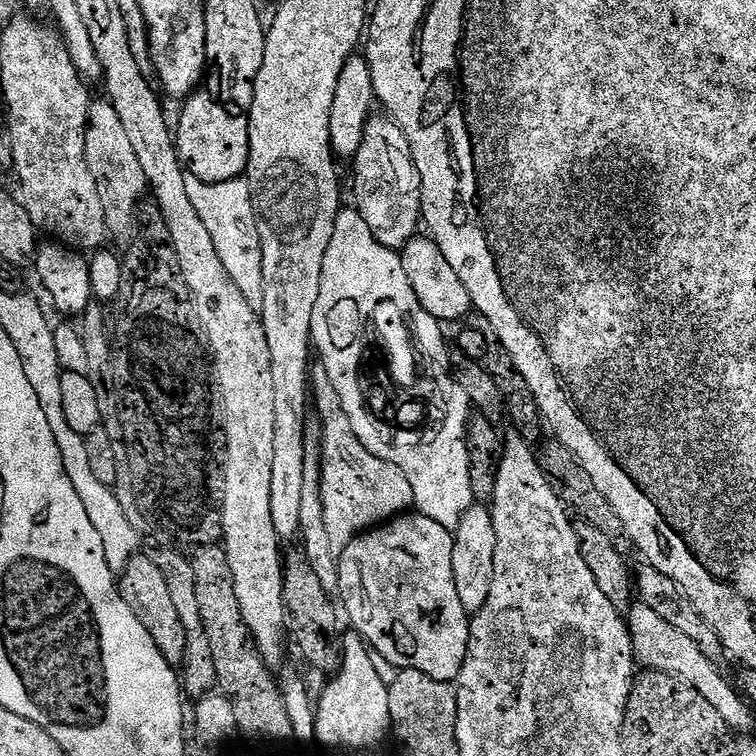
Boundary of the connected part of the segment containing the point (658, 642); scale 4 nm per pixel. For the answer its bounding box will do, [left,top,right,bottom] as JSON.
[626,602,752,730]

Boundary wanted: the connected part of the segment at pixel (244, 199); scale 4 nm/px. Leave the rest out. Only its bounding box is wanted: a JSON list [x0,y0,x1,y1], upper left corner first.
[184,171,264,310]

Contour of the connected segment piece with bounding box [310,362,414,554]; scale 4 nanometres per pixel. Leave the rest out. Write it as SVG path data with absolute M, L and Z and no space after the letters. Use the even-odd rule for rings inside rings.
M316 362L310 368L310 396L314 401L314 412L320 421L322 442L320 443L320 469L322 478L322 506L326 510L326 530L330 533L330 546L334 546L337 554L346 550L356 536L401 515L407 513L414 505L414 490L410 490L410 482L406 474L398 466L370 454L362 442L354 434L350 426L350 418L346 418L346 410L342 410L342 398L338 398L338 390L334 390L334 382L330 382L330 374L326 374L326 366Z

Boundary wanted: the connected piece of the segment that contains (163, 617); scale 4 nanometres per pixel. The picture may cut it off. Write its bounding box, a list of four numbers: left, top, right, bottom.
[118,554,186,666]

